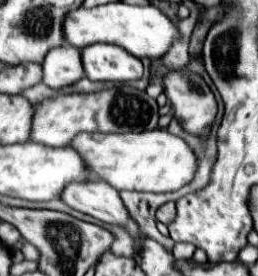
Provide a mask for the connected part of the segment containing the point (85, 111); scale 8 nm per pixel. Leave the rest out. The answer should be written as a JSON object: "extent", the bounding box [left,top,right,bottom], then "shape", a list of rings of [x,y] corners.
{"extent":[30,85,160,147],"shape":[[[118,85],[100,93],[72,93],[40,103],[34,113],[34,127],[30,139],[48,147],[68,147],[78,133],[142,133],[160,129],[158,119],[160,115],[156,99],[148,97],[148,93],[142,89]]]}

